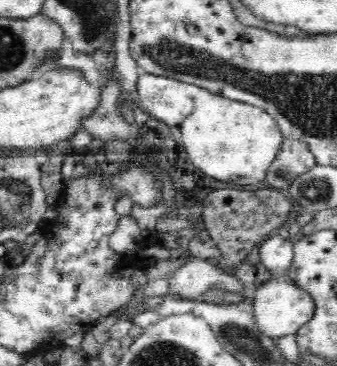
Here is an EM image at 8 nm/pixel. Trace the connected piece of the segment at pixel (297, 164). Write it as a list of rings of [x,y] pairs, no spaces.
[[[289,139],[284,140],[276,160],[268,170],[265,184],[275,189],[285,189],[301,174],[308,172],[317,165],[315,155],[305,143]]]

